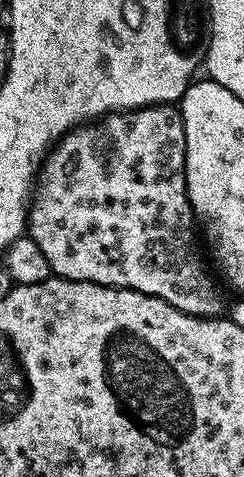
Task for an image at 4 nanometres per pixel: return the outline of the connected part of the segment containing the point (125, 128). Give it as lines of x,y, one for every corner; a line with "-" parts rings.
171,103
148,105
145,109
132,109
109,113
102,118
99,133
90,124
80,125
71,130
52,148
47,154
47,160
43,162
38,174
37,184
33,190
33,196
27,215
27,229
29,236
41,247
45,259
49,259
49,267
56,277
73,279
74,281
88,281
98,285
114,285
117,289
132,289
148,293
154,297
165,299
177,311
185,311
194,317
217,317
224,312
223,297
215,286
213,278
207,274
203,266
203,257
199,254
199,245
195,242
197,237
197,222
195,212
191,210
191,200
187,194
187,148
185,147
185,127
183,116
178,108

